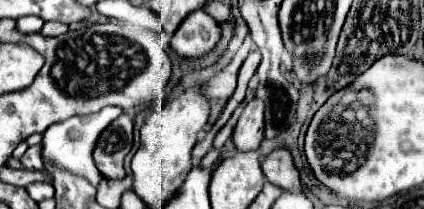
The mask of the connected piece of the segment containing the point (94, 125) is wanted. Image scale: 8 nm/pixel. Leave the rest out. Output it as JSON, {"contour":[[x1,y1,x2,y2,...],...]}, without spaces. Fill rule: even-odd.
{"contour":[[104,107,102,111,94,113,94,115,82,115,82,117,72,117,72,119,66,119,66,121,60,121,60,123,54,123,52,127,48,127,44,131,44,139,42,139,42,145,44,145,44,151,42,151,42,157,56,163,58,167,64,167,76,175,82,175,86,177,94,187,100,183,102,175,100,171,96,169,94,165,94,159,92,159,92,151,96,147,96,141,100,137,100,133,112,123,116,121,120,115,124,113,124,109,120,107]]}

